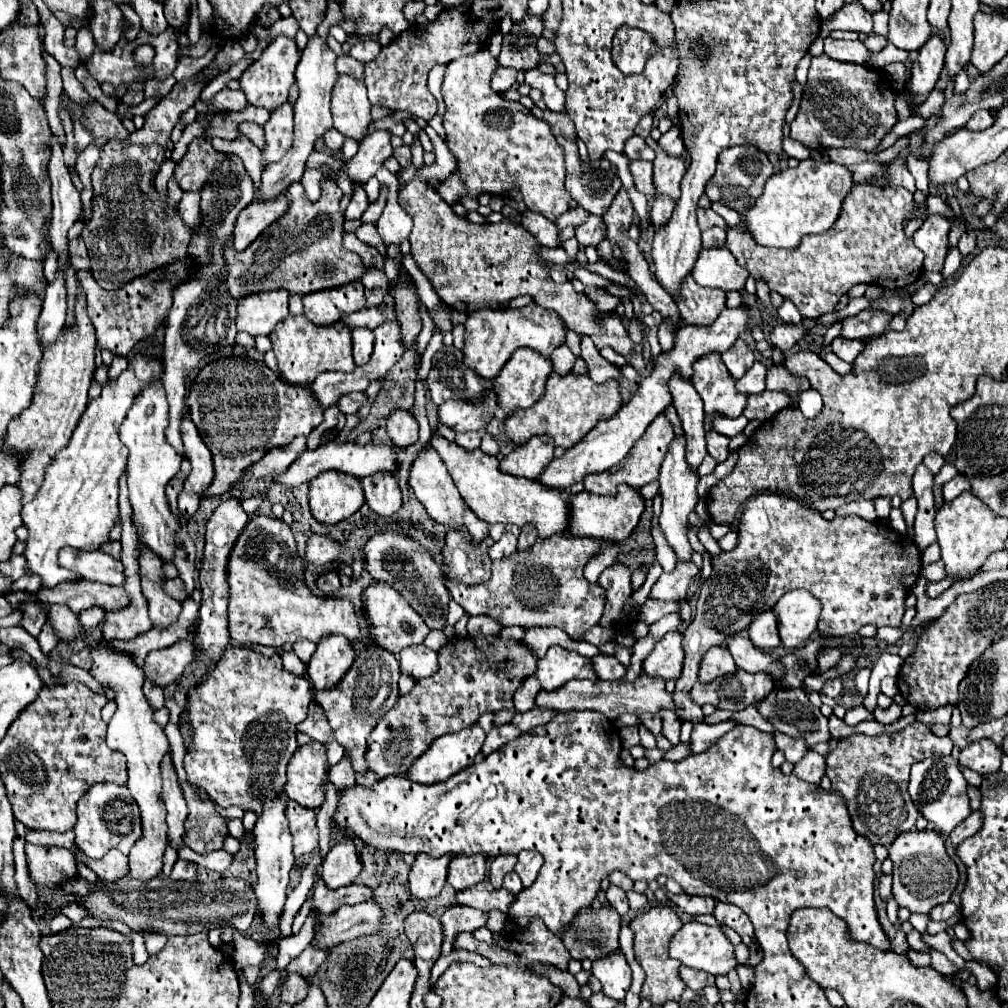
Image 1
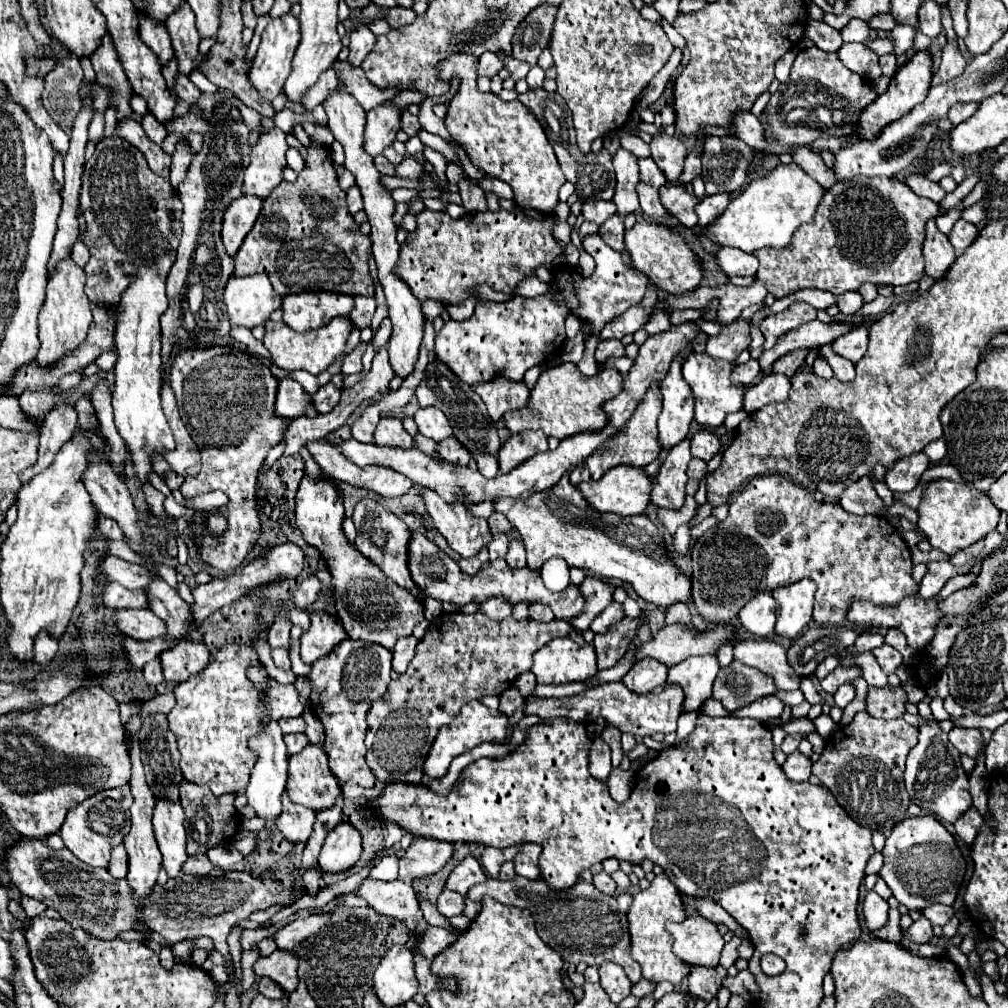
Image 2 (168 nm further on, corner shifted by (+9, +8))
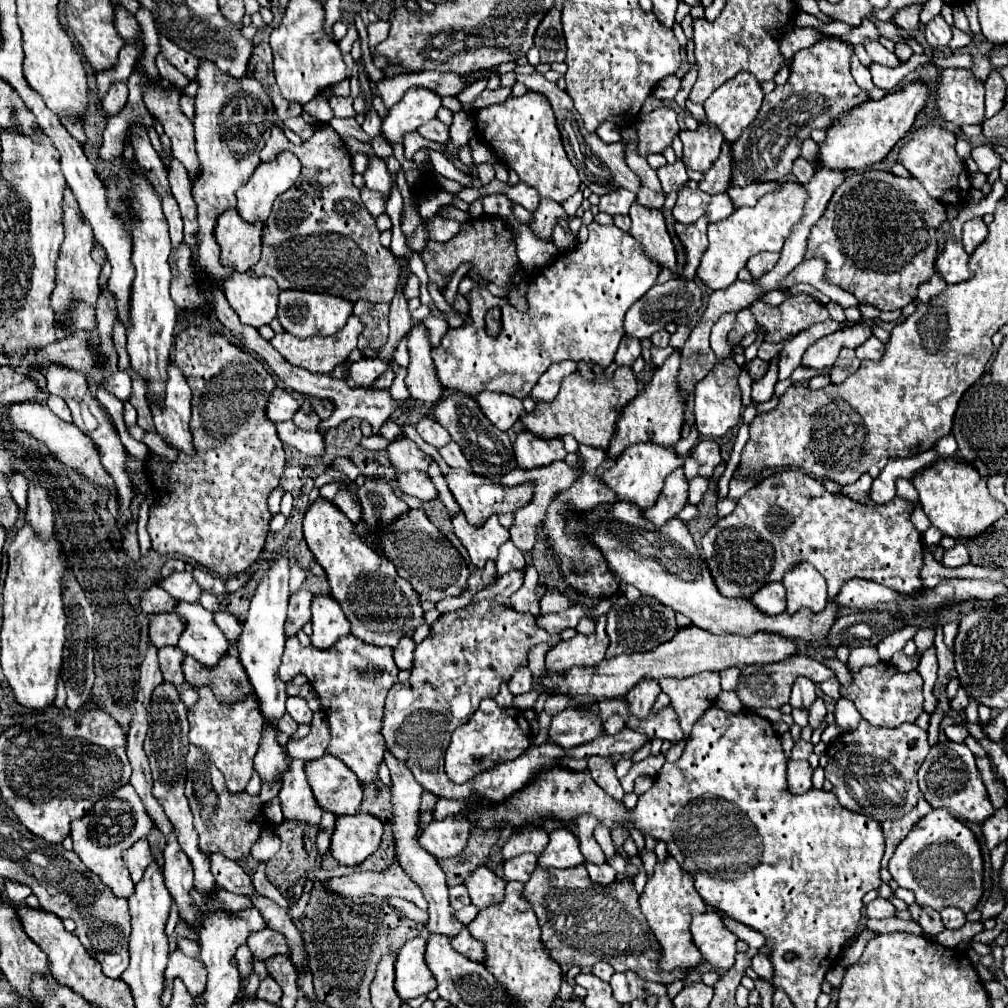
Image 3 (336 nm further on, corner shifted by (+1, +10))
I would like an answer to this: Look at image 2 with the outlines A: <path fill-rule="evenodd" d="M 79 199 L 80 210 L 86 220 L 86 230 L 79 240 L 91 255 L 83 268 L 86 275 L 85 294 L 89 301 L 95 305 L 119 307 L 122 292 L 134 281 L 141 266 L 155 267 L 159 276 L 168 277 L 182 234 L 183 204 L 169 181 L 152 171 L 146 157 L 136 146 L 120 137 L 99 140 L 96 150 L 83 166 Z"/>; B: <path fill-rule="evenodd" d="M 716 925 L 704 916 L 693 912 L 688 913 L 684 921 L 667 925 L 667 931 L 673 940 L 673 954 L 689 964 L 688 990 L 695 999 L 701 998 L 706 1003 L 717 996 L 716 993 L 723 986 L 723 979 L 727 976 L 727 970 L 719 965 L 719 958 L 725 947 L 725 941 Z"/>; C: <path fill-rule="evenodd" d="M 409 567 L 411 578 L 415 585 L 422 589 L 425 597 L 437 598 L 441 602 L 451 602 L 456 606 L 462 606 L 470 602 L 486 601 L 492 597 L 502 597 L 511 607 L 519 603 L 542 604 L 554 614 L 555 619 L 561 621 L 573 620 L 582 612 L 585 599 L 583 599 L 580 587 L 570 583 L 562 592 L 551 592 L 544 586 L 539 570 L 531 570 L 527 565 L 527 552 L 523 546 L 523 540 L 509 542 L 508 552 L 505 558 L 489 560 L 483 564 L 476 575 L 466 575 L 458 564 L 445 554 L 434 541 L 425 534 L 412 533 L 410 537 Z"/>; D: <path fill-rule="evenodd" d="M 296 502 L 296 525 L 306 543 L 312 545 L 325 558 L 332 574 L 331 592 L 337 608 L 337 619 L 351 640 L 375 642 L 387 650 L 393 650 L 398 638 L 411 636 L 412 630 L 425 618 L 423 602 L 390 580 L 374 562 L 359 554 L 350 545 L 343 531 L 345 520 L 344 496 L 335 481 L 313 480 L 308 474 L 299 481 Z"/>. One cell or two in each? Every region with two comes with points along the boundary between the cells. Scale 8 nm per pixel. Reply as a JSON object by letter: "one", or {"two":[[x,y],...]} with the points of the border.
{"A":"one","B":{"two":[[689,965],[704,966],[718,965]]},"C":{"two":[[505,558],[505,561],[515,568],[527,565]]},"D":"one"}

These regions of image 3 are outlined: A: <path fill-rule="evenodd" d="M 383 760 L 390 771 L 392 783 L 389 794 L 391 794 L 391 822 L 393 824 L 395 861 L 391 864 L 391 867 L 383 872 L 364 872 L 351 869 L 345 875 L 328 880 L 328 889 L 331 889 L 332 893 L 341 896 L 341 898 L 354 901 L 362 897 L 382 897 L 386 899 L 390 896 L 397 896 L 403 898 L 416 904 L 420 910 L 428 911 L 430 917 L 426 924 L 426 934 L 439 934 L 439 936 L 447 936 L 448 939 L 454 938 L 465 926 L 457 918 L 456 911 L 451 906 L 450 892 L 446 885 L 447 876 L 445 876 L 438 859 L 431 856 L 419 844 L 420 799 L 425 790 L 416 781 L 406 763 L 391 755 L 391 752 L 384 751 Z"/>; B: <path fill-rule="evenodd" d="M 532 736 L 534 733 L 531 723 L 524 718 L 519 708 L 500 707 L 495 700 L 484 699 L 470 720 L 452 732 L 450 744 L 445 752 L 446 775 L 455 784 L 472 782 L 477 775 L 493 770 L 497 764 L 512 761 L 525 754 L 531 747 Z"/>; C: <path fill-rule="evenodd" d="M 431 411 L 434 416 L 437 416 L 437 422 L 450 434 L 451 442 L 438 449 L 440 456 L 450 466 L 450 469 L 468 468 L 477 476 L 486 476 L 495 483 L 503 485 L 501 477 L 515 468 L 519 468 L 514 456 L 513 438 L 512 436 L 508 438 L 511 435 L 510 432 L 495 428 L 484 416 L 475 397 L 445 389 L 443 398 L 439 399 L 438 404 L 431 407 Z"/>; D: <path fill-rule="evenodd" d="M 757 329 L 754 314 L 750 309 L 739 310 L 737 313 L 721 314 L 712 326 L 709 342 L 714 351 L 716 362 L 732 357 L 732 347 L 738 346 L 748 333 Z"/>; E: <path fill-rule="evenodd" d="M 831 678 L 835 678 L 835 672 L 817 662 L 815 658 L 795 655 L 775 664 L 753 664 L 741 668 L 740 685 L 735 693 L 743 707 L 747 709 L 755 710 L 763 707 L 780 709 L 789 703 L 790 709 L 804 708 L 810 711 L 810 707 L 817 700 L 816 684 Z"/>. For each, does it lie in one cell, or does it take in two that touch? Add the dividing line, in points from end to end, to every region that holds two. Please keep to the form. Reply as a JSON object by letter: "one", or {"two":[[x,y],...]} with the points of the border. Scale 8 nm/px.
{"A":{"two":[[395,861],[399,863],[403,872],[421,891],[428,905],[427,910]]},"B":"one","C":{"two":[[451,441],[458,446],[468,467]]},"D":{"two":[[736,313],[733,326],[726,335],[727,341],[732,346]]},"E":{"two":[[815,684],[805,676],[798,677],[793,683],[789,702]]}}

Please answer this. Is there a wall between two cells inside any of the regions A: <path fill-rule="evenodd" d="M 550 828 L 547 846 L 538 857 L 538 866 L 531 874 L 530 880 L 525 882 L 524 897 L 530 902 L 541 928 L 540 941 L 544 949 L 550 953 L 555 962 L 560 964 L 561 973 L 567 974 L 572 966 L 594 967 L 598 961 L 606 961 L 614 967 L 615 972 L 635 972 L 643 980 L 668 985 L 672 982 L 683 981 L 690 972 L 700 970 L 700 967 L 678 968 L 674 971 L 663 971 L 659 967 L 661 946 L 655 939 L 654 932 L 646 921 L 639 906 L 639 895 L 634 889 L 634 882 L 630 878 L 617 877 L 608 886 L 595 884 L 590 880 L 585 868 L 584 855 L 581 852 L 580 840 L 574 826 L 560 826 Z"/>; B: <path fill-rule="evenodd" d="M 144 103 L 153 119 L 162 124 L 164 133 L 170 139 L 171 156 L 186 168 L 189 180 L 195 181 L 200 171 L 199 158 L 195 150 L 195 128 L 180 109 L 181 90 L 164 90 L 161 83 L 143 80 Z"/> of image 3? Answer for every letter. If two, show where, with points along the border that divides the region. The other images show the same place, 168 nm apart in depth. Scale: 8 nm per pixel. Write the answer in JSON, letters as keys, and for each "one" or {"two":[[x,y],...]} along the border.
{"A":{"two":[[584,863],[563,869],[538,866]]},"B":"one"}

